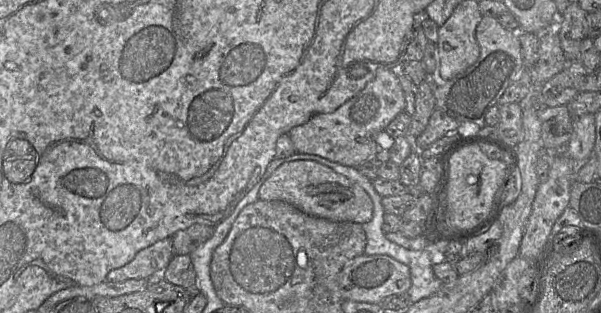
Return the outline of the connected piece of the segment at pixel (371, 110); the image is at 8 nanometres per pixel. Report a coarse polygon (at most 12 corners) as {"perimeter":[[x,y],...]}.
{"perimeter":[[390,69],[289,135],[295,153],[357,167],[405,109]]}

